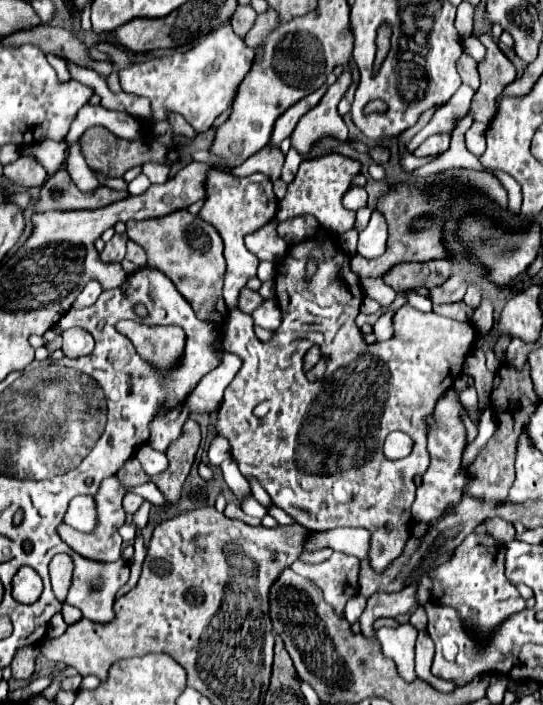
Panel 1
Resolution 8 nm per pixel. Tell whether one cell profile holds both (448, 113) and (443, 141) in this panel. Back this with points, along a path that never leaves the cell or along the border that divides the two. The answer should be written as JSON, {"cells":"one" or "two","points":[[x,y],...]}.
{"cells":"two","points":[[431,136],[443,135],[446,133],[450,135]]}

